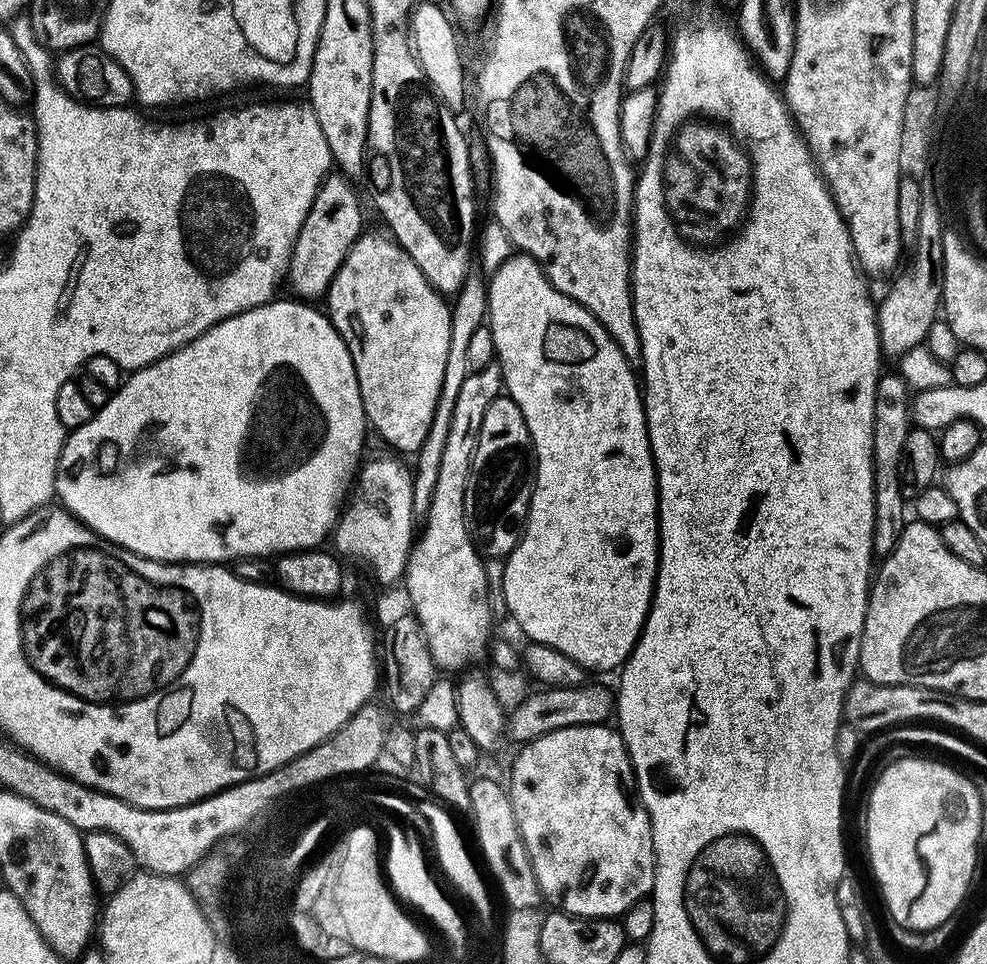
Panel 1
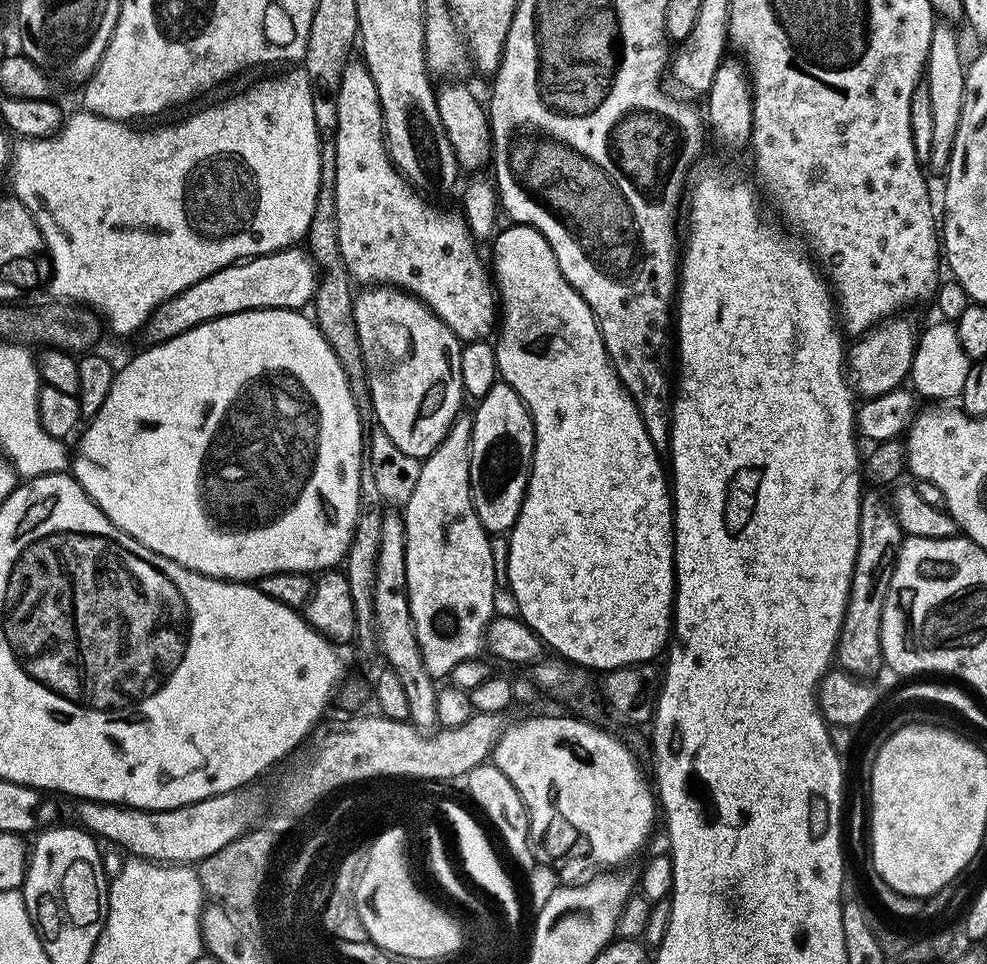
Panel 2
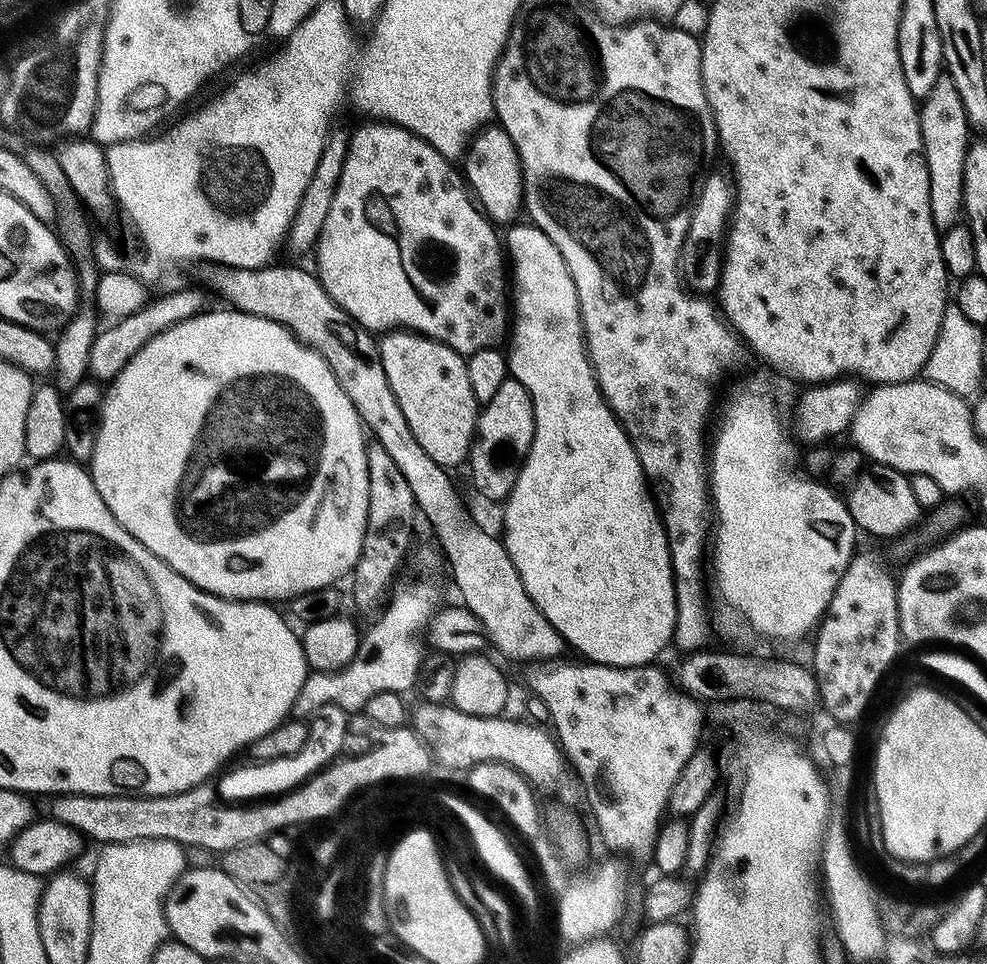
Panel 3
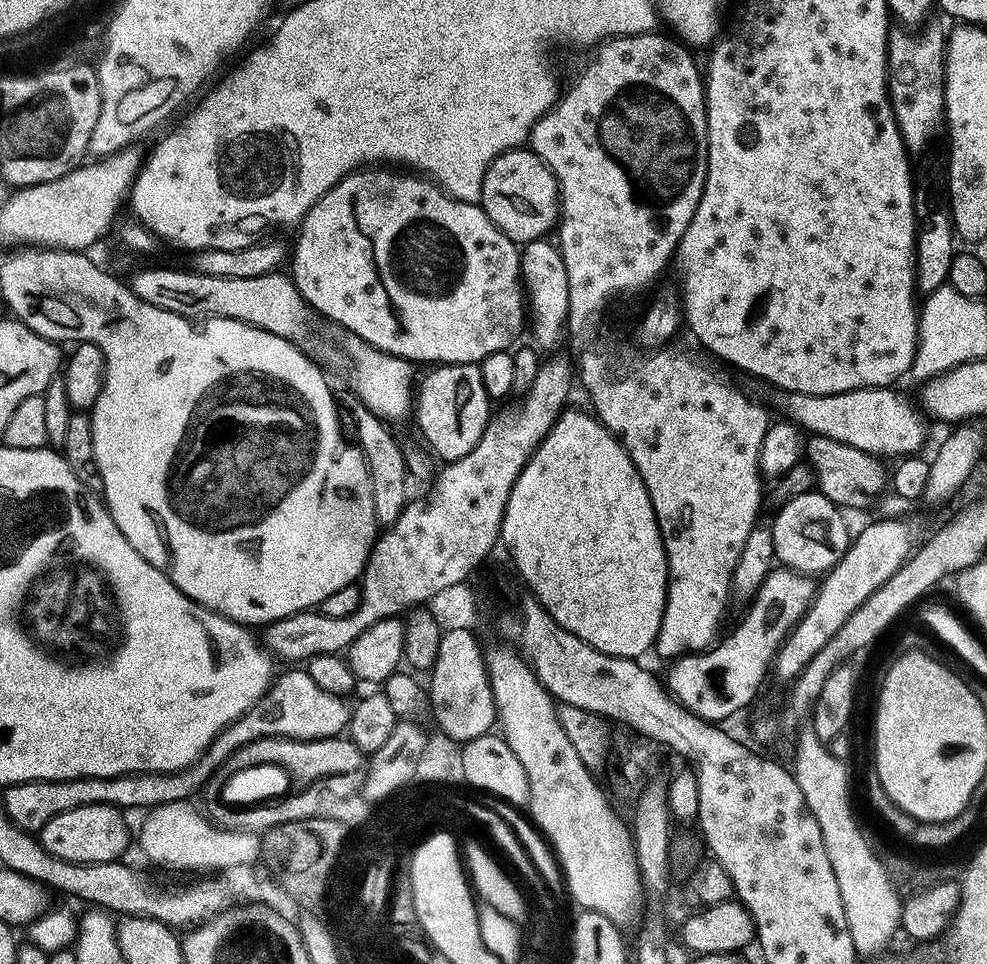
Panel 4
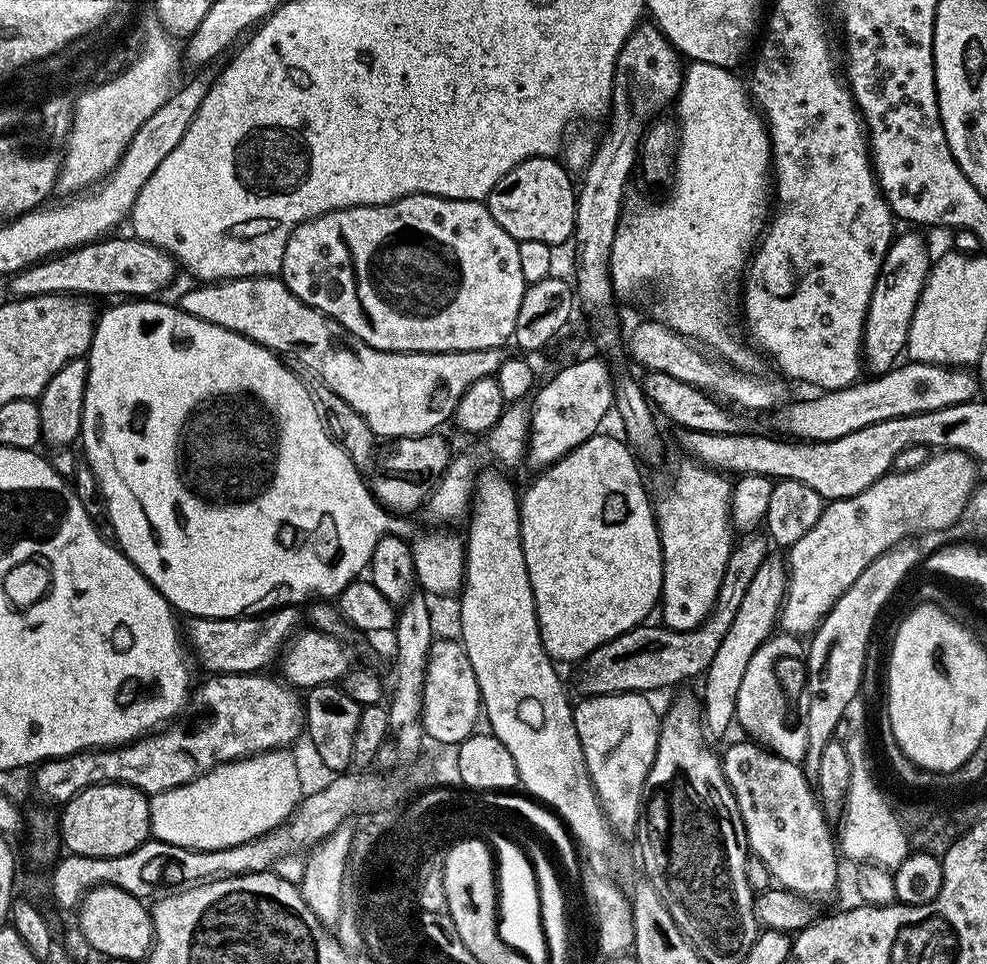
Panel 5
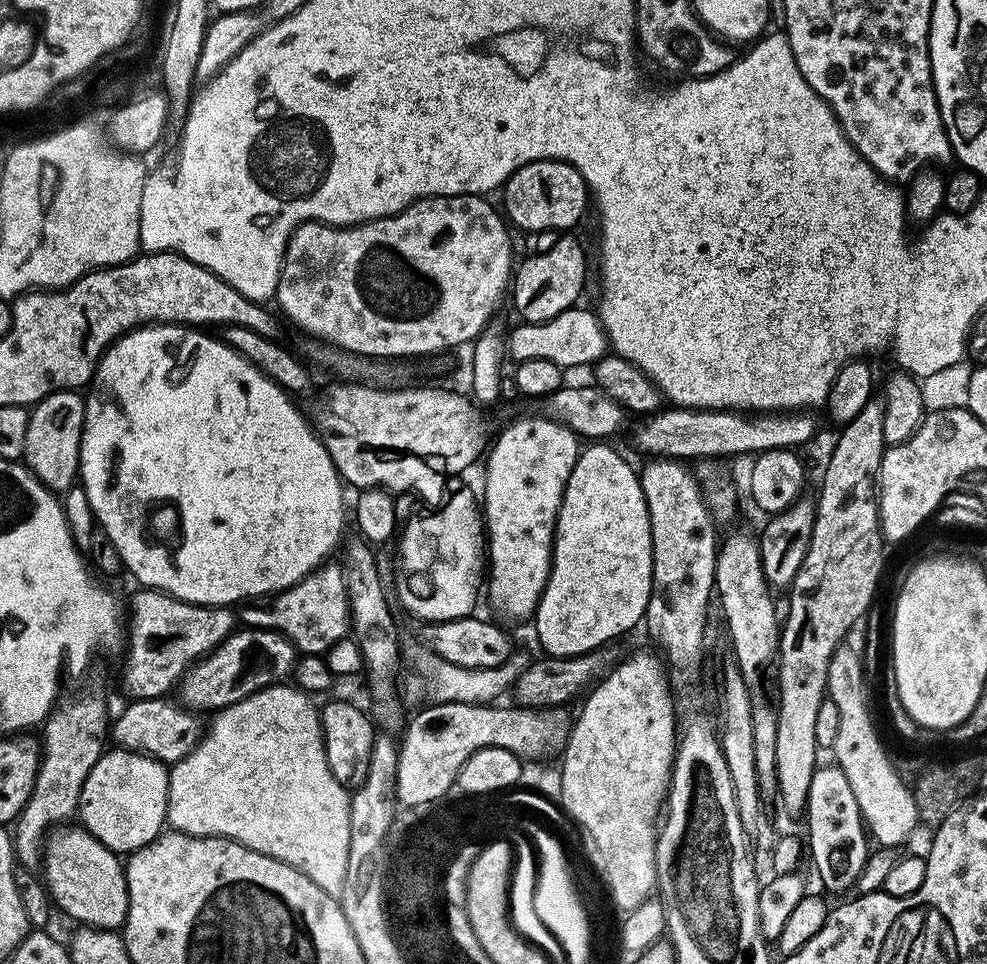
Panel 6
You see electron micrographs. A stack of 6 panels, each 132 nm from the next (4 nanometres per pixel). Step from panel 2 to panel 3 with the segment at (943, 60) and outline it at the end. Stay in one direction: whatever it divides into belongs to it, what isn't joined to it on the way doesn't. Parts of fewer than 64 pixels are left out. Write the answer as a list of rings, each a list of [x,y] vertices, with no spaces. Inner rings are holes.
[[[946,74],[940,76],[918,111],[924,161],[927,164],[927,177],[930,178],[931,217],[936,230],[945,232],[959,223],[963,213],[963,172],[970,145],[970,127],[962,100]]]

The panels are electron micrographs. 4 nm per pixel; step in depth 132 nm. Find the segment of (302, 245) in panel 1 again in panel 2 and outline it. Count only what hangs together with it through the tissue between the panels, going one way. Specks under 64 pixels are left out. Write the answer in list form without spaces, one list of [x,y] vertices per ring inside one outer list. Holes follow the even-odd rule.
[[[289,246],[278,252],[271,252],[269,256],[254,256],[251,260],[242,260],[239,264],[231,264],[206,278],[202,282],[196,282],[166,302],[162,302],[152,312],[148,323],[142,329],[142,336],[148,339],[149,345],[160,344],[175,336],[181,336],[186,330],[190,330],[199,324],[205,324],[211,320],[217,320],[230,314],[239,312],[253,312],[254,310],[266,310],[267,308],[290,308],[304,310],[313,303],[318,281],[318,267],[309,251],[300,246]]]

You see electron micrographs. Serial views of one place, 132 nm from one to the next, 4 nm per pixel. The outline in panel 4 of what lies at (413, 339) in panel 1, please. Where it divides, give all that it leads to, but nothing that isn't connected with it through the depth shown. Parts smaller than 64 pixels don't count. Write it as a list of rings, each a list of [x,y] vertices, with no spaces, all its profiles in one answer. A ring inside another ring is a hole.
[[[442,364],[427,369],[424,377],[419,377],[418,387],[414,392],[414,417],[424,440],[441,456],[441,461],[457,460],[474,450],[482,438],[490,419],[490,401],[486,386],[482,386],[482,374],[479,364]]]

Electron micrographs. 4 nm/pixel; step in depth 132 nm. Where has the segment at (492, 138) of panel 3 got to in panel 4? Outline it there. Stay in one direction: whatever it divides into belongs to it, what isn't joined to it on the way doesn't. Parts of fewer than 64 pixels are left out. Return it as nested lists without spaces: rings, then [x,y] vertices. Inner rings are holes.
[[[531,147],[511,148],[490,162],[482,178],[479,205],[490,222],[494,222],[494,226],[506,234],[506,238],[513,240],[517,246],[523,246],[531,240],[545,239],[549,235],[548,231],[557,227],[560,218],[560,188],[556,184],[556,175]]]

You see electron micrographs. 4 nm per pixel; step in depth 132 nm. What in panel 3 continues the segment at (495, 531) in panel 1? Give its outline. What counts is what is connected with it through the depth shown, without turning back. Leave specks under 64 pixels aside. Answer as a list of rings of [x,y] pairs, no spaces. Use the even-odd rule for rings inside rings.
[[[511,378],[502,382],[502,387],[479,409],[476,417],[476,435],[472,437],[470,465],[472,484],[488,500],[503,502],[520,473],[520,467],[528,457],[534,438],[534,406],[526,386]]]

